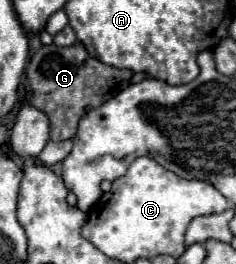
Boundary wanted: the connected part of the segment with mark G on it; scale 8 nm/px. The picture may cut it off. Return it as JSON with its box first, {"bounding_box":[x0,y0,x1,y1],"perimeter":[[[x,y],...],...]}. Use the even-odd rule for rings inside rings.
{"bounding_box":[26,42,132,142],"perimeter":[[[78,42],[78,44],[68,46],[68,48],[60,48],[60,46],[54,46],[54,44],[42,46],[30,58],[26,76],[28,76],[28,102],[48,116],[48,122],[50,122],[50,140],[58,142],[58,140],[70,140],[70,138],[74,138],[78,120],[86,112],[90,112],[92,108],[98,108],[106,100],[110,100],[112,96],[116,96],[118,92],[122,92],[128,86],[128,80],[132,78],[132,72],[130,70],[118,70],[118,68],[112,68],[108,64],[102,64],[98,58],[90,56],[88,50]]]}

